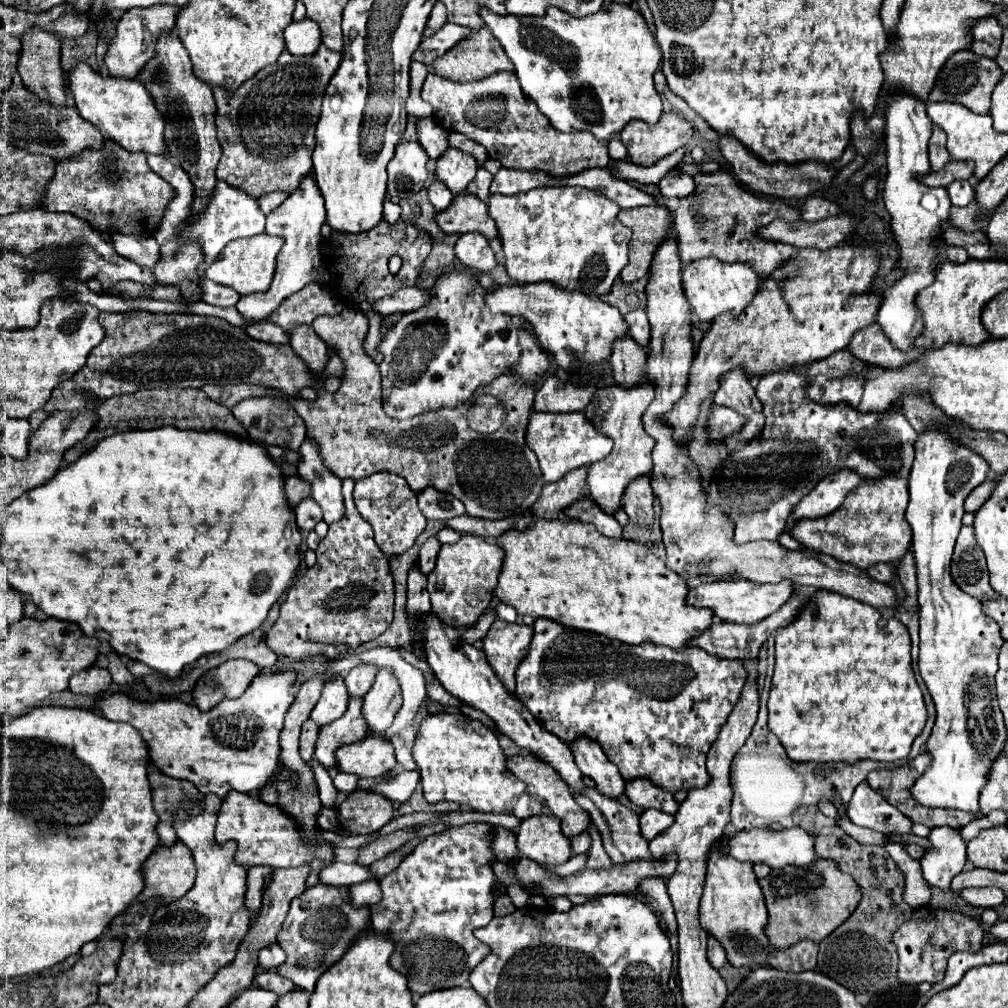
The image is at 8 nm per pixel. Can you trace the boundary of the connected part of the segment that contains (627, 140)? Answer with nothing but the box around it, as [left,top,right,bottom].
[621,113,693,165]

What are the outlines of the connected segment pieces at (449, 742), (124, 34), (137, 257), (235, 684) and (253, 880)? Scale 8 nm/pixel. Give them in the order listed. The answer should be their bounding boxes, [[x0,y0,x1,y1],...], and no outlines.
[[413,713,527,813],[105,5,177,79],[111,233,159,271],[193,659,261,711],[245,865,271,921]]

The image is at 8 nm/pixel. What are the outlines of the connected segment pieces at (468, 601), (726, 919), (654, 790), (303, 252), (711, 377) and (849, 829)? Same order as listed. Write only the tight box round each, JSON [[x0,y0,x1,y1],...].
[[427,535,503,627],[699,845,773,967],[625,777,679,813],[237,177,331,323],[665,243,883,439],[834,797,890,845]]

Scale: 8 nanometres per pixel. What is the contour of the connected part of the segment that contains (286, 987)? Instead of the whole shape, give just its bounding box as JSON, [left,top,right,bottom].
[255,971,295,997]

